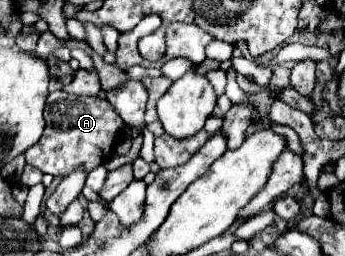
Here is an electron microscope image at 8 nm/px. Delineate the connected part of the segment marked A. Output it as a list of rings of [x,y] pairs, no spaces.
[[[55,90],[47,96],[45,122],[43,136],[25,152],[25,158],[27,164],[55,178],[63,178],[75,172],[75,168],[87,168],[87,172],[91,172],[105,164],[113,156],[115,144],[125,126],[121,116],[103,96],[75,96],[63,90]]]

